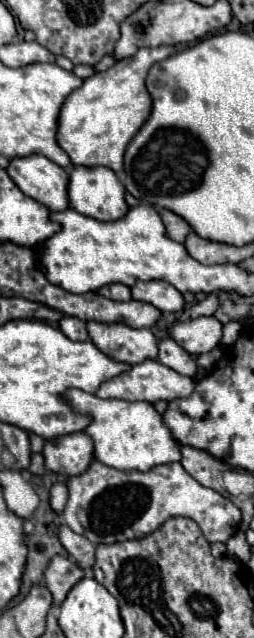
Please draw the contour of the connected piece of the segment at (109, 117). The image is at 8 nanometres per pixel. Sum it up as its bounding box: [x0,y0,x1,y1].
[56,46,172,172]

